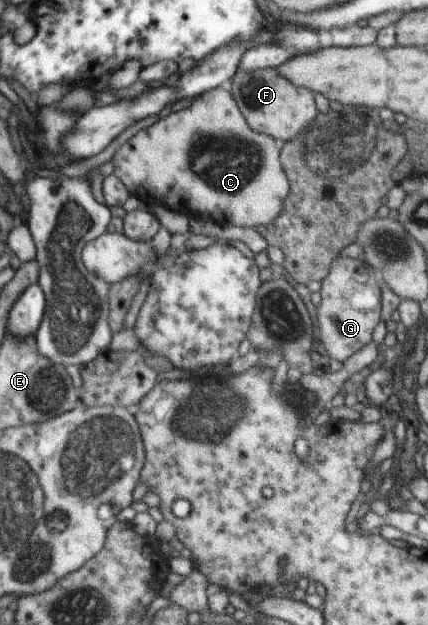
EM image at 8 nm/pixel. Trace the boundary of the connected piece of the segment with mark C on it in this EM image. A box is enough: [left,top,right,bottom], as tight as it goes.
[112,86,290,229]

